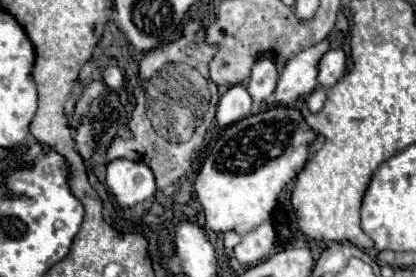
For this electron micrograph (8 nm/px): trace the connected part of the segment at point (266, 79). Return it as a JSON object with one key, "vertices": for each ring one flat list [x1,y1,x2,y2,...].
{"vertices":[[258,60,252,68,252,76,250,76,246,88,248,88,248,94,252,96,252,100,256,104,262,104,276,90,276,82,278,82,276,64,272,60]]}

